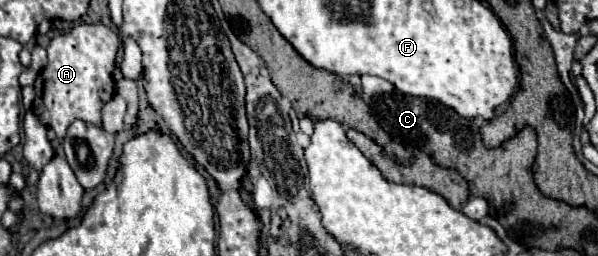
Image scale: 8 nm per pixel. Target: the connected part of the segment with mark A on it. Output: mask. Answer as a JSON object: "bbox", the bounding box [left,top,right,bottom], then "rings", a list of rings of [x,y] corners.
{"bbox":[32,25,120,137],"rings":[[[76,25],[66,35],[54,35],[46,47],[48,63],[34,81],[36,99],[32,109],[38,121],[54,129],[58,137],[64,137],[68,125],[76,119],[100,127],[102,105],[116,95],[112,71],[118,45],[120,37],[104,25]]]}

